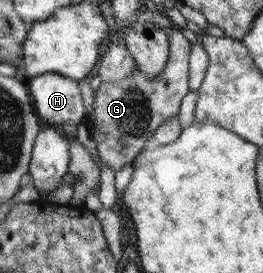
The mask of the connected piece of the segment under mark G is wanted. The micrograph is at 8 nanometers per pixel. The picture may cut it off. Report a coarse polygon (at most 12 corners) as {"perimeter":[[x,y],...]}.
{"perimeter":[[174,28],[158,78],[101,82],[86,115],[102,168],[134,161],[178,114],[193,43]]}

